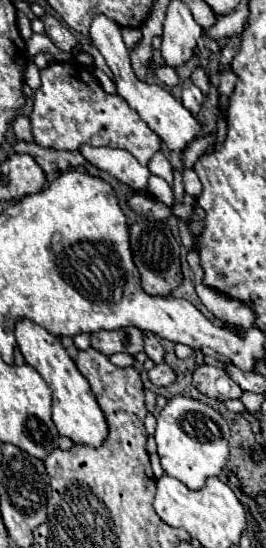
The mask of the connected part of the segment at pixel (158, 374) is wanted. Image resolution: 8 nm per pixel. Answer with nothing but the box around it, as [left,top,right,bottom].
[149,363,175,387]

